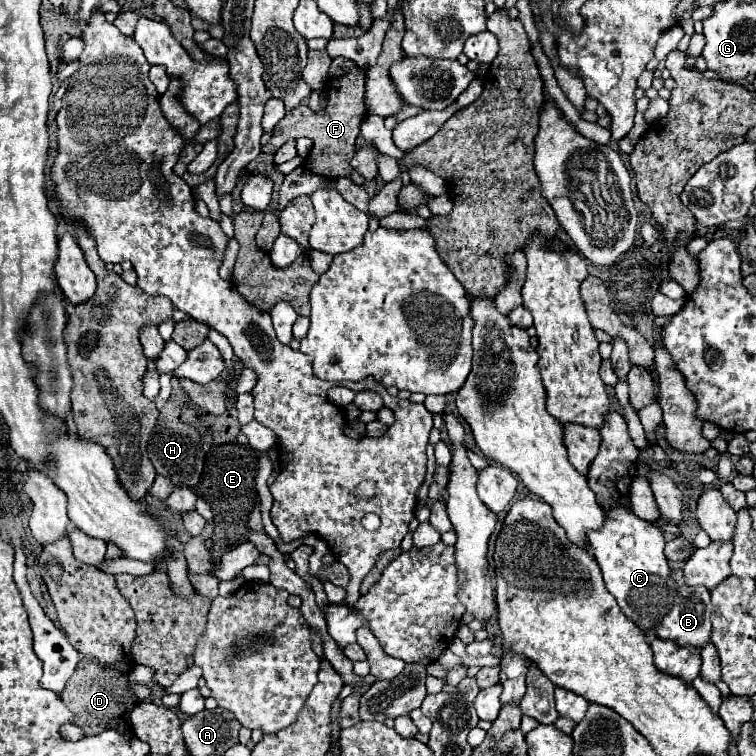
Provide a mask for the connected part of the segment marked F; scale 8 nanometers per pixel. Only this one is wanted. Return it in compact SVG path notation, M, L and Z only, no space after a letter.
M353 68L351 74L333 78L327 84L327 96L329 104L323 112L313 112L309 106L301 104L293 110L289 110L273 128L273 136L267 142L267 146L261 146L261 152L265 154L275 154L277 148L281 146L281 140L297 140L301 136L309 136L313 140L313 148L307 156L307 170L325 176L329 180L335 178L351 178L355 184L363 184L365 180L351 168L351 156L357 150L355 140L359 136L359 124L365 118L365 104L363 104L363 94L365 94L365 72L361 68Z

